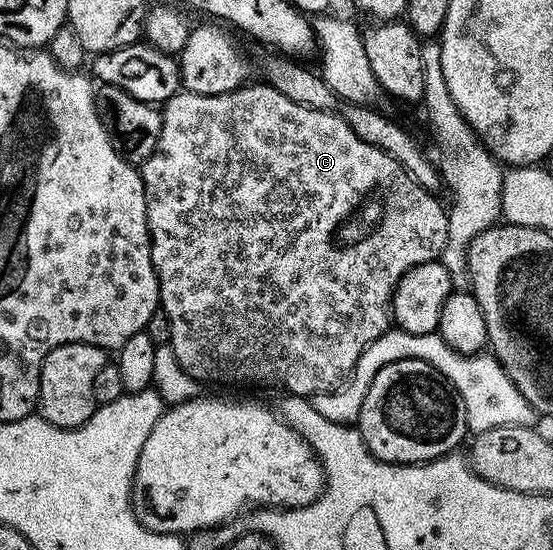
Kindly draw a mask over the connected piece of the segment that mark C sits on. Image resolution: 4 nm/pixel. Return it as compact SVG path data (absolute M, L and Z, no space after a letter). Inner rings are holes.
M254 82L219 95L179 90L161 108L162 132L157 149L140 164L140 174L146 185L152 263L158 274L158 298L170 322L168 343L174 349L176 361L180 361L182 370L188 372L191 379L215 379L218 383L225 379L234 383L278 383L282 389L290 383L307 383L311 389L334 389L347 382L358 358L392 327L394 286L404 273L420 263L433 263L441 256L448 241L448 211L438 204L439 196L435 192L426 191L387 151L358 137L353 125L340 114L290 100L269 82ZM375 184L384 186L389 192L380 201L377 235L362 246L353 246L353 250L340 249L334 239L336 225L361 196L368 190L373 191Z

